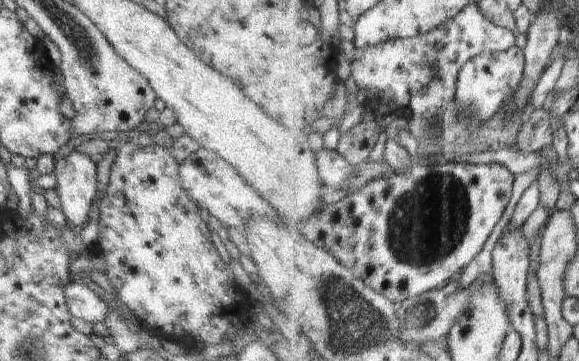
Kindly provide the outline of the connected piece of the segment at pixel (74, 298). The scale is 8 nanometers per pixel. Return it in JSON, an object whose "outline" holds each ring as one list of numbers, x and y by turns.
{"outline":[[81,280,70,281,63,290,65,301,73,317,90,324,107,319,107,304]]}

